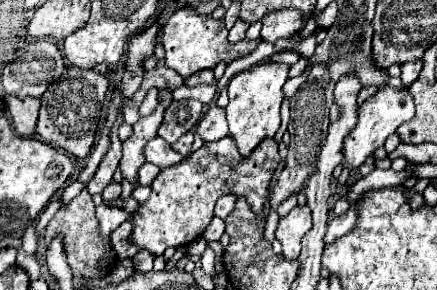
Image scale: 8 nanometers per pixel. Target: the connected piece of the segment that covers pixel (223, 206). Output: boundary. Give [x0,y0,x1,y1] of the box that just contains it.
[214,195,236,219]

